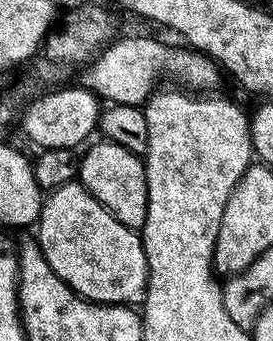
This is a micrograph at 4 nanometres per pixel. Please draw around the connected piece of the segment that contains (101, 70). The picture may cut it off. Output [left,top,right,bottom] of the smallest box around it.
[81,36,224,105]

